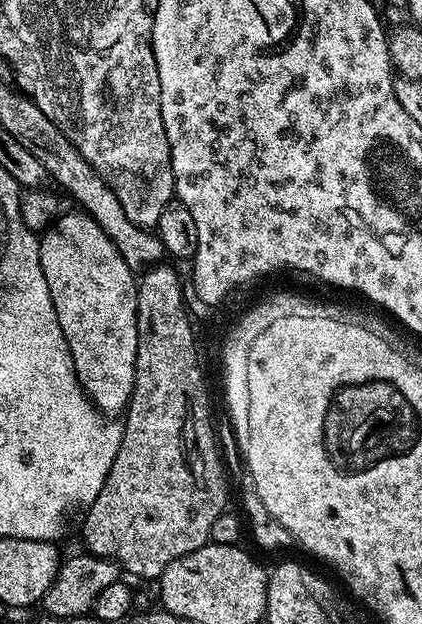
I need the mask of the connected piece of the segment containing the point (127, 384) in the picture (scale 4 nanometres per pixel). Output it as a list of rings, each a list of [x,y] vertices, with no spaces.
[[[84,212],[77,214],[62,213],[54,221],[48,230],[40,235],[41,243],[41,263],[43,264],[43,276],[47,276],[47,292],[51,292],[51,300],[55,308],[55,316],[59,320],[59,328],[65,337],[65,348],[71,352],[73,361],[73,371],[77,374],[77,382],[81,389],[85,391],[86,398],[97,407],[98,411],[105,416],[117,416],[128,407],[129,397],[133,395],[133,385],[135,384],[135,360],[137,359],[137,283],[135,271],[123,260],[119,248],[115,248],[113,241],[99,228],[96,221]]]

